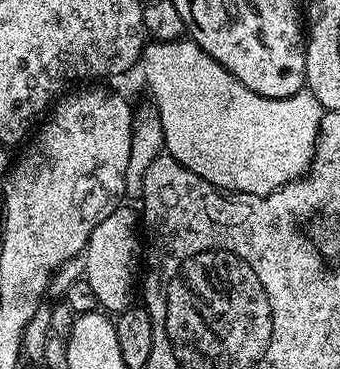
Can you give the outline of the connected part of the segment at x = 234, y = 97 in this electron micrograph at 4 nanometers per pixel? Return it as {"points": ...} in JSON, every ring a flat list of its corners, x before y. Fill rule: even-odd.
{"points":[[191,39,147,42,138,67,142,69,144,81,154,99,152,103,162,126,165,154,192,169,192,173,204,177,204,181,227,191,267,195,309,172,318,150,318,135,322,132,324,114,320,101,309,88,302,88,292,97,283,99,260,97]]}

